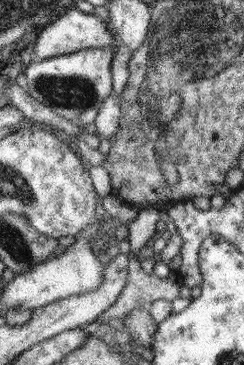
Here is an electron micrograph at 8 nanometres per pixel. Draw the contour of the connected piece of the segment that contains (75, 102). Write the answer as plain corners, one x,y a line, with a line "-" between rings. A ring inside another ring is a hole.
106,45
58,55
56,58
44,59
40,62
32,61
24,71
28,94
36,101
50,107
50,110
57,115
80,127
94,124
104,99
108,99
108,95
113,91
111,74
113,57
114,49

